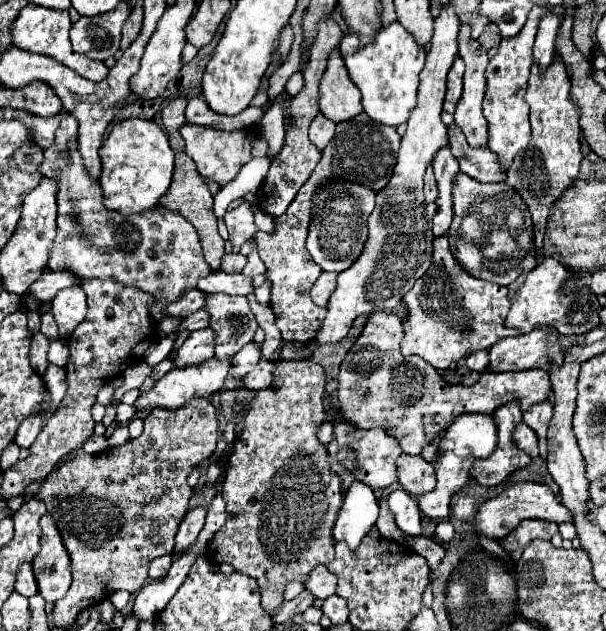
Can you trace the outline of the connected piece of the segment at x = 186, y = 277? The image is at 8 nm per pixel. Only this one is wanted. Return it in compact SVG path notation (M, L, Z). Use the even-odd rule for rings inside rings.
M61 112L61 126L55 134L55 146L43 152L39 172L45 176L55 176L59 182L59 230L49 256L49 270L69 268L83 278L83 282L89 278L115 278L123 284L137 286L155 298L155 304L151 306L151 316L155 322L163 318L161 312L165 304L177 300L185 290L195 288L197 278L211 272L209 264L203 260L201 242L195 228L177 212L159 206L151 212L123 216L103 206L101 186L87 176L83 160L77 152L77 120L69 112ZM67 144L71 144L71 156L63 158Z

